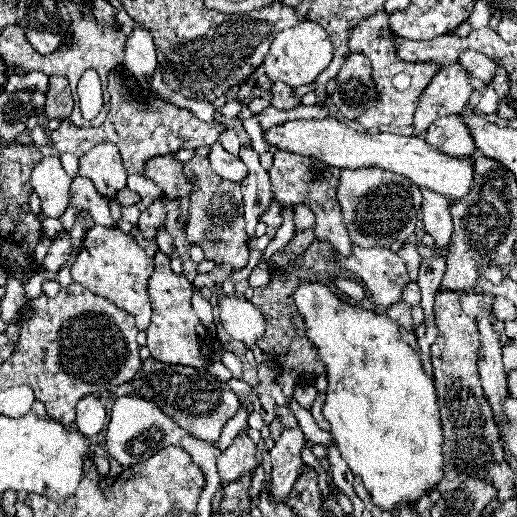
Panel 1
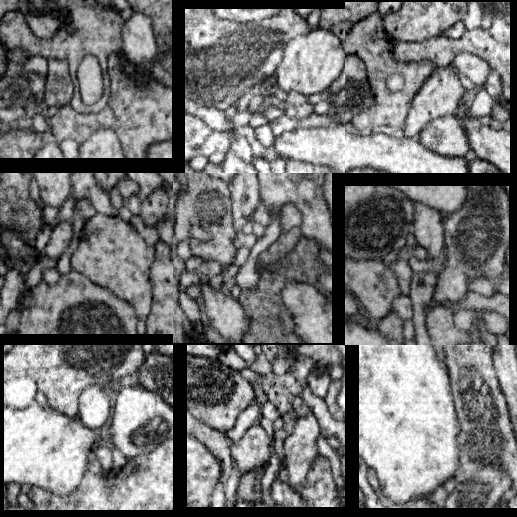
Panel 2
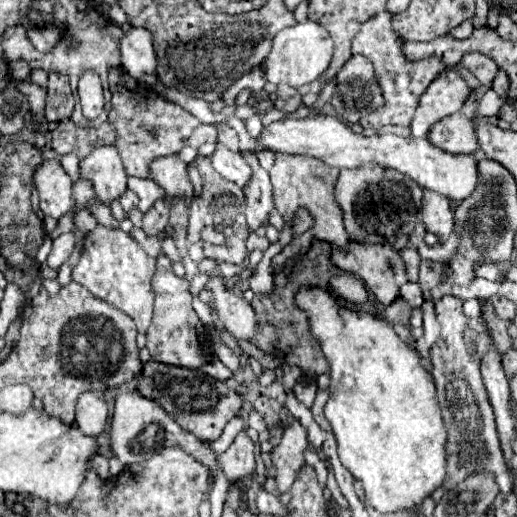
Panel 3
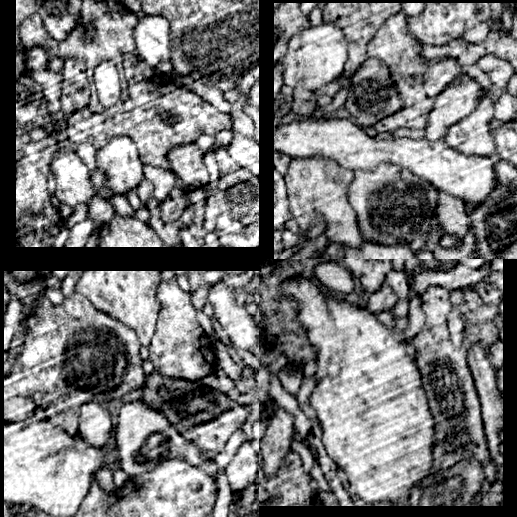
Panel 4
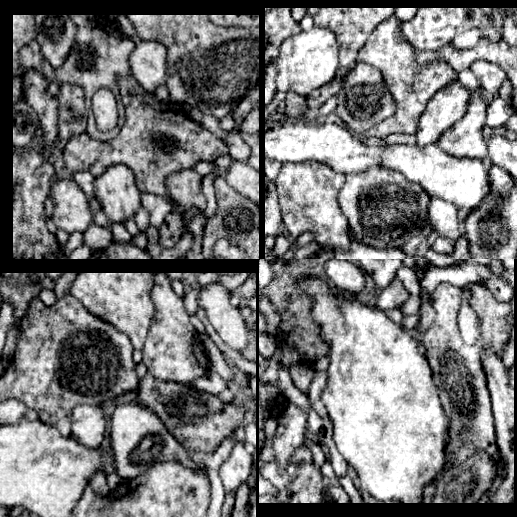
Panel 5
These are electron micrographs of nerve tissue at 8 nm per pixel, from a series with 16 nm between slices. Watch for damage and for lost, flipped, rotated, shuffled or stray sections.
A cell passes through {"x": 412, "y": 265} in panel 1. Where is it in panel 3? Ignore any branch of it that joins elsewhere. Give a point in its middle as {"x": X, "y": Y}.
{"x": 412, "y": 259}

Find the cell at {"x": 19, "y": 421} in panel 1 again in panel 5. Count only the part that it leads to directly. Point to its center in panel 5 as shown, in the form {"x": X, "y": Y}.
{"x": 27, "y": 465}

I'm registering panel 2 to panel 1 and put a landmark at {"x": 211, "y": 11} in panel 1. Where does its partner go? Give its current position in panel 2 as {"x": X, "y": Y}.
{"x": 223, "y": 19}

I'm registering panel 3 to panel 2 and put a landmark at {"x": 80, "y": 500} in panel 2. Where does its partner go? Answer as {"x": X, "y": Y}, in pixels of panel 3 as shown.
{"x": 77, "y": 508}

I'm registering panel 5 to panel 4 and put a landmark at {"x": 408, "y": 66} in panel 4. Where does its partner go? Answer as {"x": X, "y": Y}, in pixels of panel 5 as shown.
{"x": 399, "y": 71}

